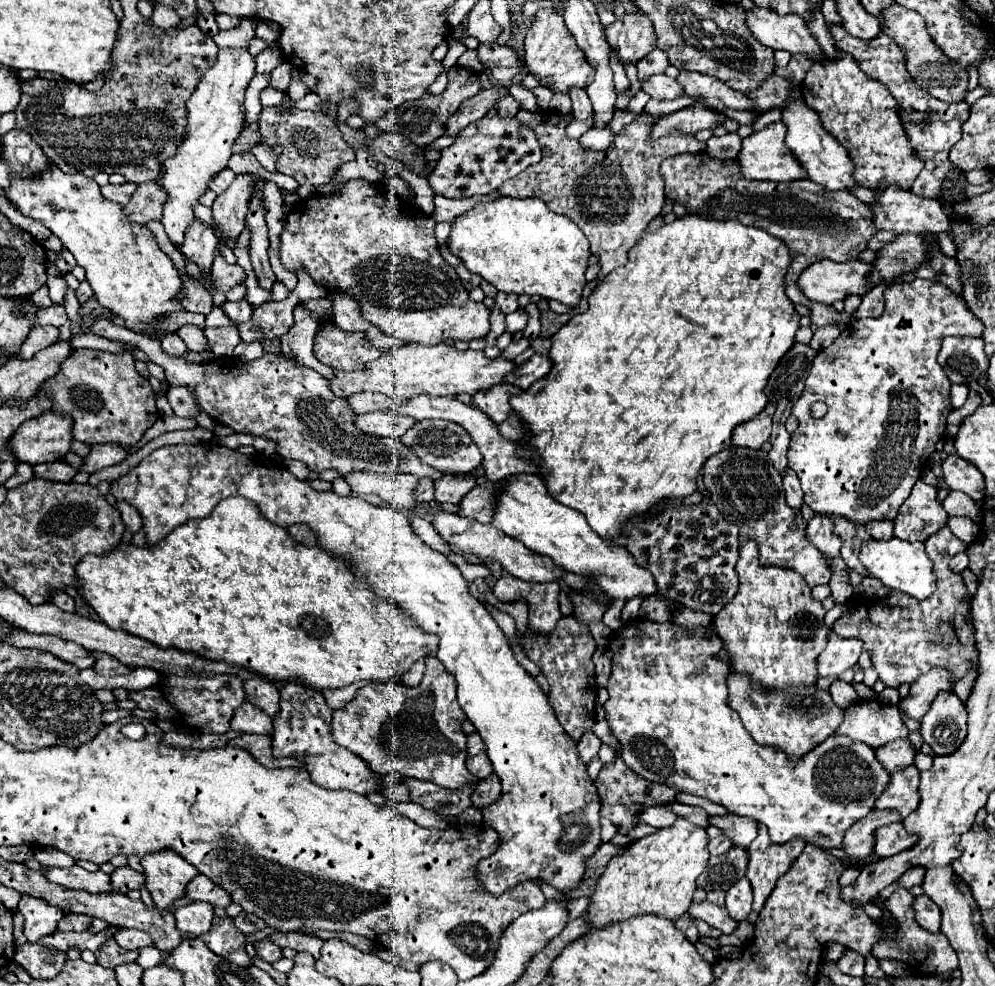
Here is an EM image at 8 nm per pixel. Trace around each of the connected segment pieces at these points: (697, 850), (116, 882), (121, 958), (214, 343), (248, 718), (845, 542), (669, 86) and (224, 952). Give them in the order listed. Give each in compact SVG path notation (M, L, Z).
M678 818L674 826L660 828L656 834L640 838L636 844L628 846L622 856L614 856L600 876L586 908L584 918L588 920L590 928L604 928L608 924L644 914L664 916L668 920L686 914L696 890L696 878L710 858L706 844L708 836L704 828Z
M116 868L116 872L110 876L110 884L112 884L110 892L112 894L116 894L116 892L126 894L130 890L138 890L142 882L144 882L144 876L138 874L136 870L132 870L132 868Z
M108 940L98 952L96 952L96 962L104 968L116 968L120 964L134 962L138 958L138 952L128 952L120 948L114 940Z
M224 326L224 328L206 328L208 346L214 352L214 356L232 356L234 348L240 342L240 334L236 326Z
M244 700L242 706L236 708L236 712L234 712L232 730L256 732L256 734L272 734L272 718L268 714L260 712L260 708L256 710L254 704L248 704Z
M836 514L832 516L832 520L834 520L834 532L842 538L840 556L844 558L848 570L858 572L860 576L870 576L868 570L858 560L858 552L860 552L864 540L872 540L870 534L866 532L866 528L860 526L860 524L854 524L850 520L846 520L844 516L836 516Z
M654 74L642 80L642 90L656 100L674 100L684 92L684 88L680 88L680 84L666 74Z
M214 917L212 922L212 930L204 936L200 936L202 942L208 944L208 948L230 962L236 962L238 966L250 968L252 960L244 950L246 944L246 936L234 926L234 918Z

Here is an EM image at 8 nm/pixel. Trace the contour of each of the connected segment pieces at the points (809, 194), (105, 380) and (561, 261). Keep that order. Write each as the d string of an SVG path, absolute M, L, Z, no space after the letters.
M706 152L668 158L662 162L660 174L666 182L666 194L672 196L674 202L684 202L688 212L700 212L712 220L740 220L746 226L756 224L756 228L780 238L792 254L792 264L786 274L786 294L794 304L810 304L798 288L798 278L804 268L824 258L834 262L856 260L876 234L876 228L872 228L872 212L868 212L866 204L846 190L830 192L812 180L746 180L738 160L718 160Z
M78 348L62 364L60 372L44 386L40 386L40 390L52 394L54 412L70 414L74 418L74 436L78 442L88 446L112 442L130 448L138 444L144 432L158 420L154 402L148 404L148 398L156 396L154 392L148 392L148 378L138 374L134 362L136 358L128 350L112 354Z
M498 198L494 202L480 202L464 216L458 216L452 222L452 232L448 246L452 254L456 254L470 272L480 274L486 282L490 282L500 292L542 296L546 300L558 300L566 306L576 308L582 298L582 288L586 286L584 272L588 268L590 244L580 232L580 228L568 220L568 216L556 214L548 210L548 206L540 198Z

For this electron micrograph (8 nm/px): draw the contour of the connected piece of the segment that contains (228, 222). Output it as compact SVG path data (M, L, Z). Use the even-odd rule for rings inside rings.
M240 174L228 190L216 198L212 214L220 224L224 238L236 238L242 232L244 216L248 212L248 192L252 192L252 178L248 174Z

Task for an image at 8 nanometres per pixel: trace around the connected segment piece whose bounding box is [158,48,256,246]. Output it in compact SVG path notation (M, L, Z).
M220 48L214 66L204 74L190 96L188 110L188 132L184 142L178 146L176 154L164 162L162 178L158 184L168 192L168 202L164 204L162 224L166 228L172 244L184 242L184 230L194 218L192 206L198 196L208 188L208 182L228 166L232 156L232 144L242 130L244 118L244 92L254 76L254 56L246 48Z

